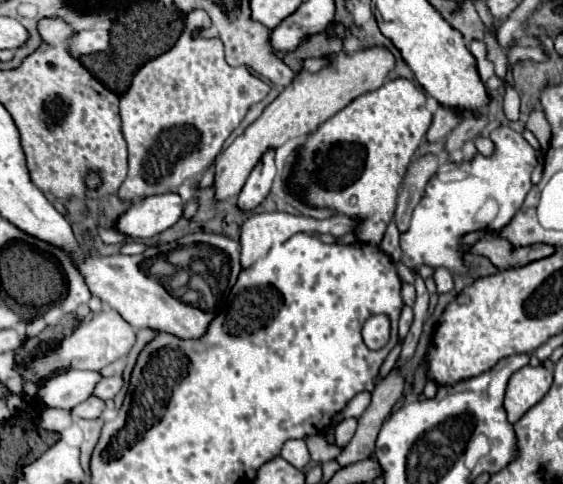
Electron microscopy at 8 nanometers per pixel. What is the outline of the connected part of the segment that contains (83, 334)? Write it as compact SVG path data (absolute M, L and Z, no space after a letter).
M106 309L100 311L98 315L94 315L90 321L84 321L70 337L66 337L54 351L42 353L40 357L36 357L30 365L26 367L18 367L16 369L28 379L38 383L38 379L46 379L52 371L60 369L60 367L70 367L70 369L90 369L90 371L100 371L102 367L106 367L108 363L126 357L132 349L132 345L136 343L136 329L132 325L128 325L126 321L122 321L122 317L114 311L114 309Z

